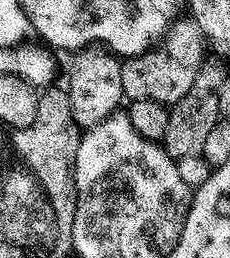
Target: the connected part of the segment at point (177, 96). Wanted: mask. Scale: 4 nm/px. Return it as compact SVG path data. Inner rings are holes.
M175 21L166 31L157 48L148 49L143 54L125 59L121 63L122 93L130 102L148 100L149 102L159 102L160 105L169 108L186 95L188 88L192 88L196 76L202 71L204 65L204 59L202 59L204 39L200 28L194 21L185 21Z

